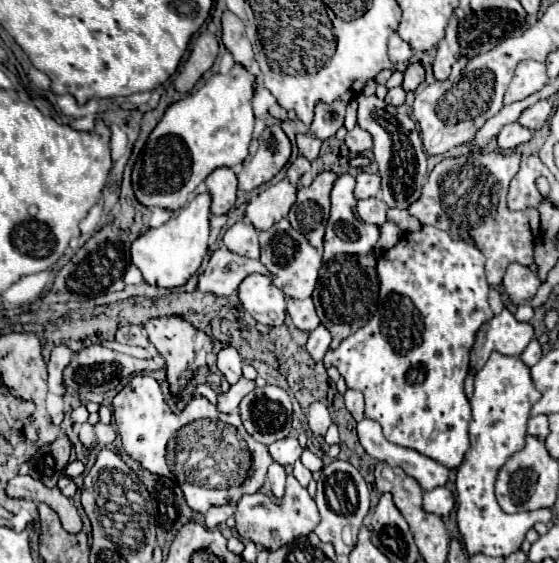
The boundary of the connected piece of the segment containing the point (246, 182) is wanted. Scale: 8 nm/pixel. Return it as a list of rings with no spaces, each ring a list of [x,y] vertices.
[[[280,125],[266,127],[258,137],[258,151],[248,167],[238,175],[238,189],[252,191],[262,183],[268,183],[290,159],[292,145]]]

